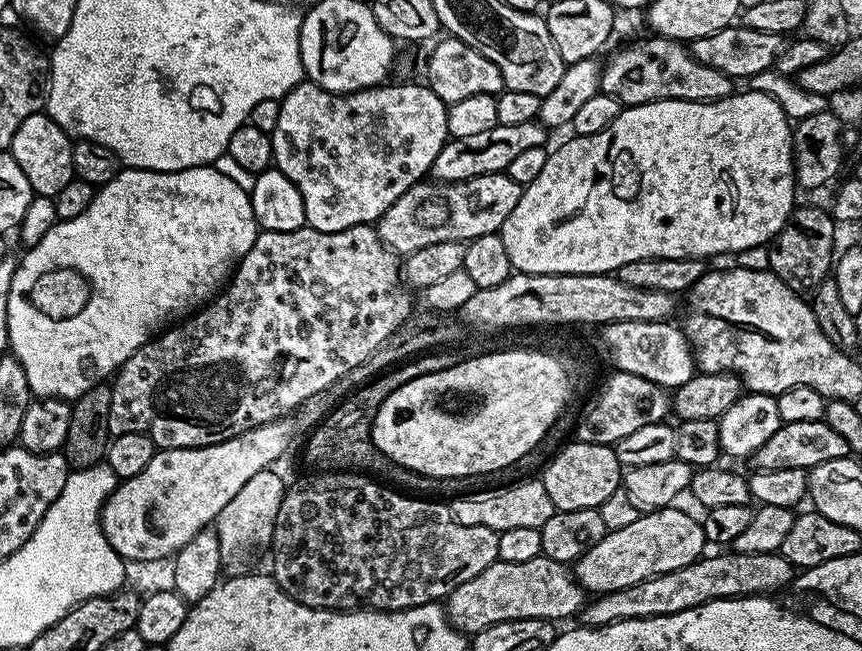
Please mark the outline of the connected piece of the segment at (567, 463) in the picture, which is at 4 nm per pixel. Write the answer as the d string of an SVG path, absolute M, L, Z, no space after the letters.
M569 441L554 455L543 469L541 480L560 512L600 508L619 491L623 481L624 467L618 462L616 449L607 443L582 443Z

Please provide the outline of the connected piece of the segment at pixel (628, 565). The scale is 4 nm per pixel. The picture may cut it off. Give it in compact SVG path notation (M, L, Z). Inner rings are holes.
M669 506L657 512L645 512L637 515L636 520L624 524L621 528L605 531L602 542L598 546L590 546L586 554L582 554L574 562L574 575L580 587L588 594L613 592L626 586L634 586L634 582L642 582L646 578L654 578L658 574L670 574L670 570L682 570L682 566L690 566L706 552L704 525L680 506Z

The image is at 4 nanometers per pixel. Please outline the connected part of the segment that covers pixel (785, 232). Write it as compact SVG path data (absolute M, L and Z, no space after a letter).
M803 206L793 208L786 226L782 226L779 234L767 245L767 267L778 278L782 278L790 290L801 294L814 290L823 280L829 279L833 271L834 253L837 251L836 228L838 229L838 224L833 220L831 211L824 209L823 212L820 208Z

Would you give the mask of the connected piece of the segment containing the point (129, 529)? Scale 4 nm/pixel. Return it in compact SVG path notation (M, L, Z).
M281 418L246 430L221 444L211 444L205 448L157 450L142 474L134 474L134 478L117 483L116 489L108 495L100 510L100 525L110 546L114 546L114 550L124 561L175 557L176 551L186 546L186 542L190 542L194 534L215 521L216 515L254 474L271 469L276 464L275 460L283 458L284 451L292 444L290 421L291 419Z

